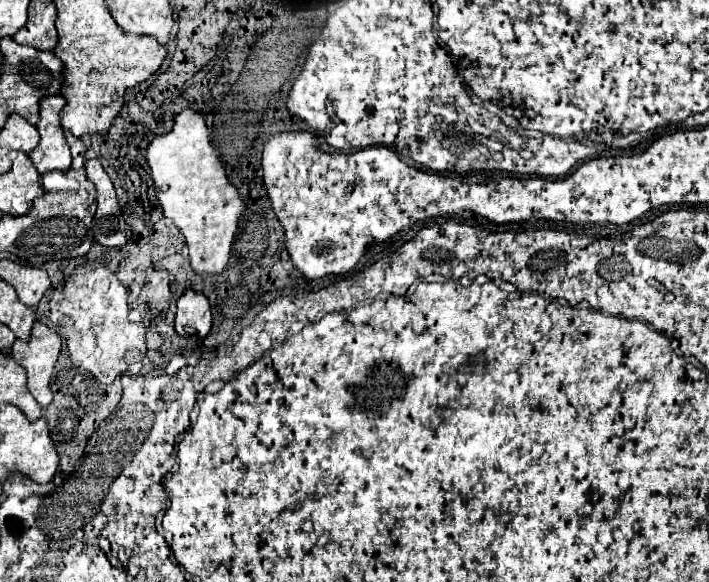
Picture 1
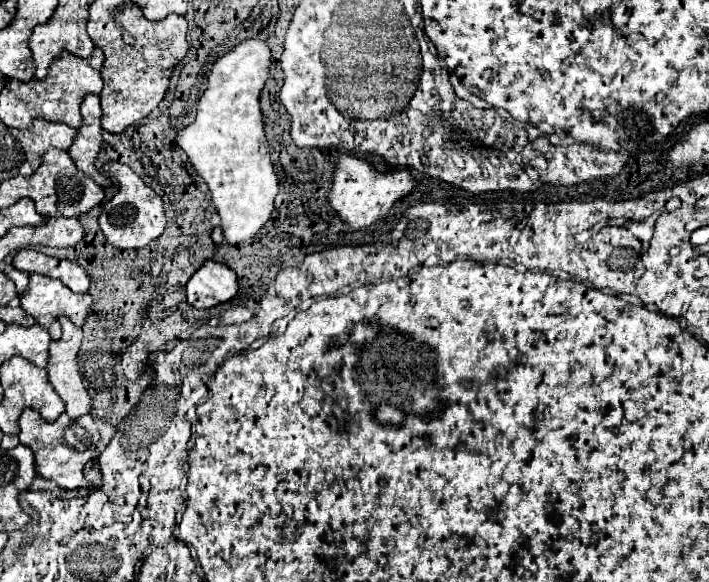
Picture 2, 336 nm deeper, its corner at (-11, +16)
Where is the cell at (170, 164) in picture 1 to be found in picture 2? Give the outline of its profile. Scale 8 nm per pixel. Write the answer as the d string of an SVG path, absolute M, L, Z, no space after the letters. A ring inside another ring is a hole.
M243 40L221 56L207 78L207 88L197 100L197 118L183 128L175 144L185 150L191 168L209 186L213 206L221 216L221 230L227 244L241 244L253 238L271 218L273 198L279 180L273 172L263 130L259 94L267 80L271 52L267 42Z

